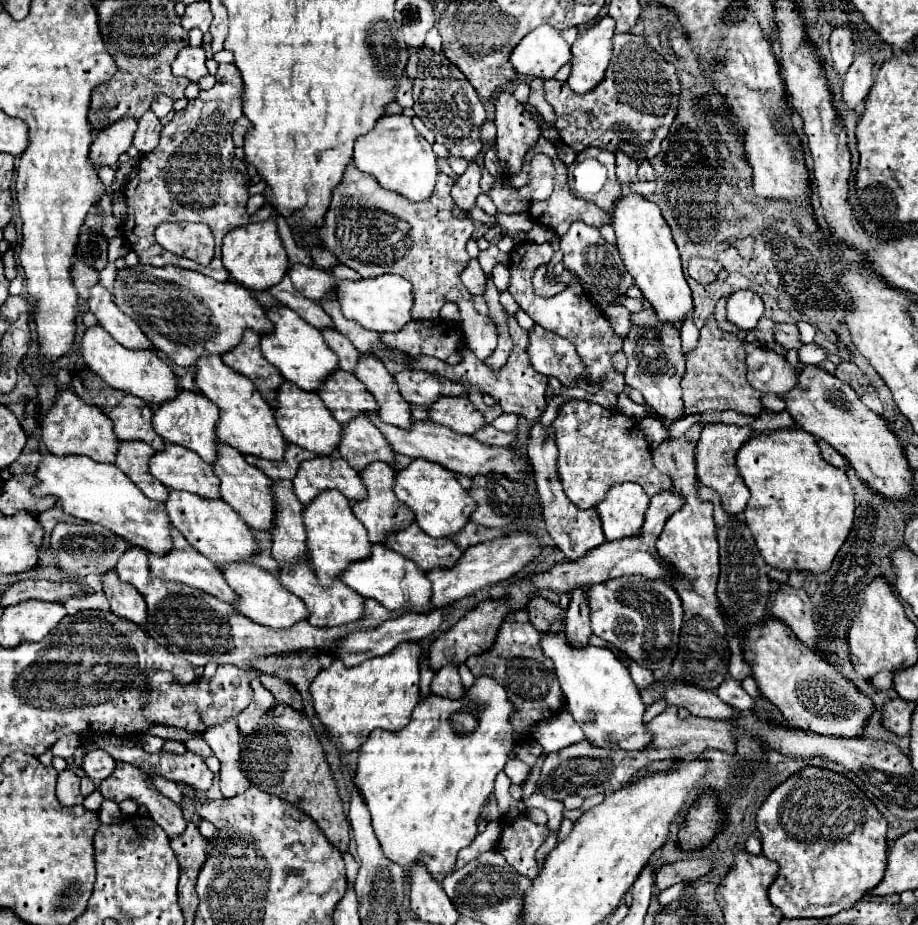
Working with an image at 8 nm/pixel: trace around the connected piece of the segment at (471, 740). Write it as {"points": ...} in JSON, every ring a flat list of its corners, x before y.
{"points":[[488,677,476,679,474,687,466,691,464,699,450,701,436,695,420,701,414,707,410,723,400,731,374,729,368,741,360,747,354,769,354,785,362,795,370,815,376,837,384,855,398,863,408,875,414,863,422,863,430,875,450,873,456,865,460,849,468,847,478,835,480,809,494,791,494,779,504,769,508,753,514,747,510,725,512,703,502,685]]}

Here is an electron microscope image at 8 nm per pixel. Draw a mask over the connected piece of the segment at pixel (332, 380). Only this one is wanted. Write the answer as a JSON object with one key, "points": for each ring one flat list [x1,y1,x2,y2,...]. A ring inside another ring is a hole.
{"points":[[338,369,328,377,318,391,326,407,332,411,334,419,340,425,346,425,356,417,356,413,376,413,378,405,372,393,368,393,366,385,352,377,350,373]]}

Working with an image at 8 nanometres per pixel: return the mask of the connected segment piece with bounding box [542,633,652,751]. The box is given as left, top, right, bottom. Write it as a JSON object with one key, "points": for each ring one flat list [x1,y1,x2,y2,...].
{"points":[[542,633,542,649,544,655,554,661,558,683,566,695,566,709,584,729,586,741,602,745,604,749,622,751,642,751,652,743,652,733,648,733,642,719,646,705,640,691,634,685,626,665,622,665,610,649,594,645,574,649,568,645,564,633]]}

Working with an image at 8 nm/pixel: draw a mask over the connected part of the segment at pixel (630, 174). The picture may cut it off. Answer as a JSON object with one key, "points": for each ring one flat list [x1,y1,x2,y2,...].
{"points":[[622,151,616,153,616,177,618,177,620,185,630,187,630,183,636,183,638,181,636,169,638,169,638,165,634,159,626,157]]}

